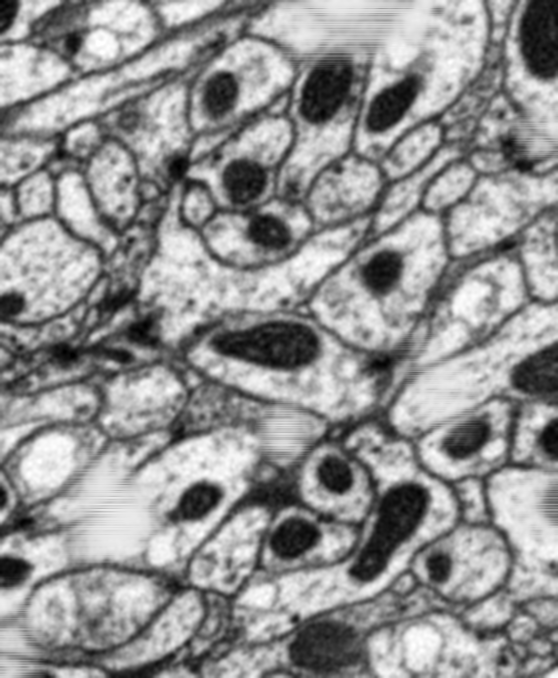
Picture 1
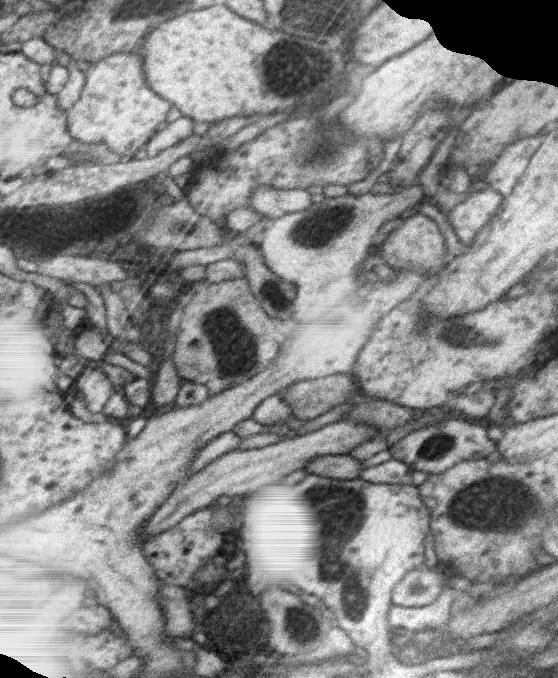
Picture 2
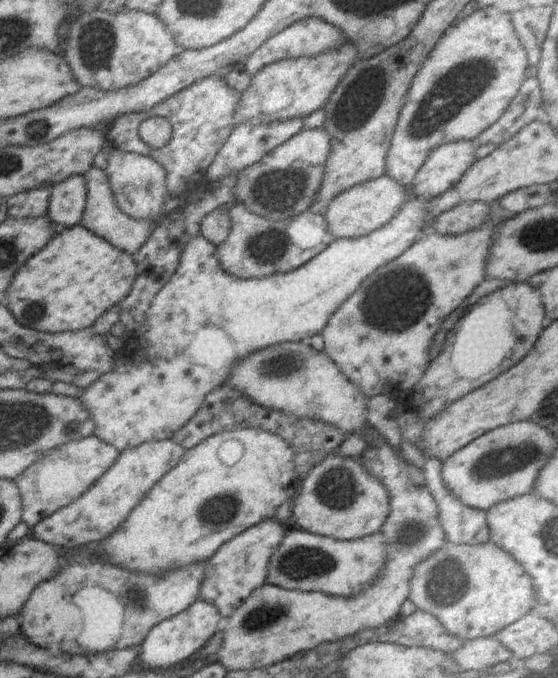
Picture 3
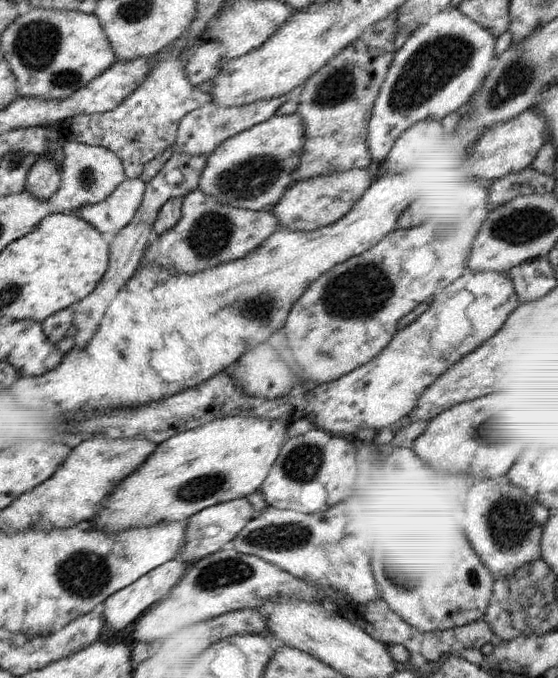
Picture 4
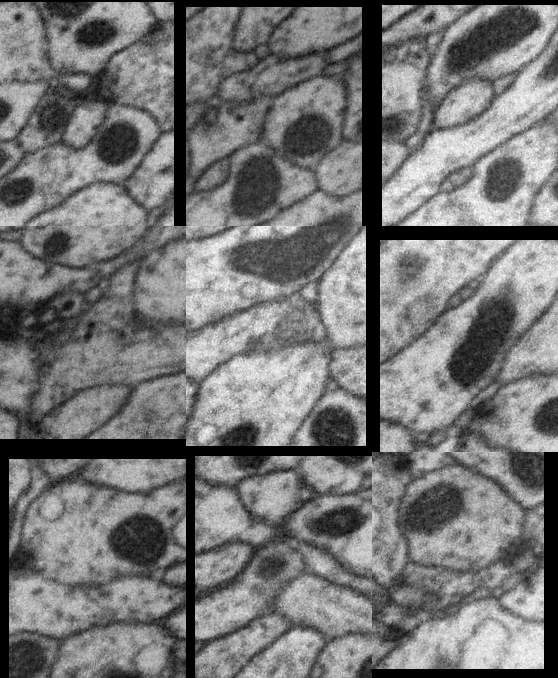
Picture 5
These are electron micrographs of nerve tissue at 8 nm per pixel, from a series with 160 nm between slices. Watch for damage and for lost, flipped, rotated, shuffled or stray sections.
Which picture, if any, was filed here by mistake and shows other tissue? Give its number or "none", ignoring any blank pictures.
2

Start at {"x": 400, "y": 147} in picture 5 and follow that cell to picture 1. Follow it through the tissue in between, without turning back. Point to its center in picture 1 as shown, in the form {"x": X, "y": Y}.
{"x": 352, "y": 187}

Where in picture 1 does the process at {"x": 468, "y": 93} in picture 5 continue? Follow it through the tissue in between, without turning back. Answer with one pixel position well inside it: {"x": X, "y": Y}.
{"x": 416, "y": 147}

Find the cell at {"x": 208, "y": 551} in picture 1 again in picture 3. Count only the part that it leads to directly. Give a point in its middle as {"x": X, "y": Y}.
{"x": 241, "y": 567}

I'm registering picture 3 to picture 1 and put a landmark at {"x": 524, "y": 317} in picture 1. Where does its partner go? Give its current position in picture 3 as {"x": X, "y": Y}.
{"x": 541, "y": 353}

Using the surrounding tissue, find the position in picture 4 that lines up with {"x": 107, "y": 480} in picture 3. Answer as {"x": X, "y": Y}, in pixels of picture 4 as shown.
{"x": 53, "y": 480}

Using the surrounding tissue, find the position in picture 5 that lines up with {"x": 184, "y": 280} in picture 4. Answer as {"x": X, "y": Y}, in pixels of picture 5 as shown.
{"x": 225, "y": 235}

